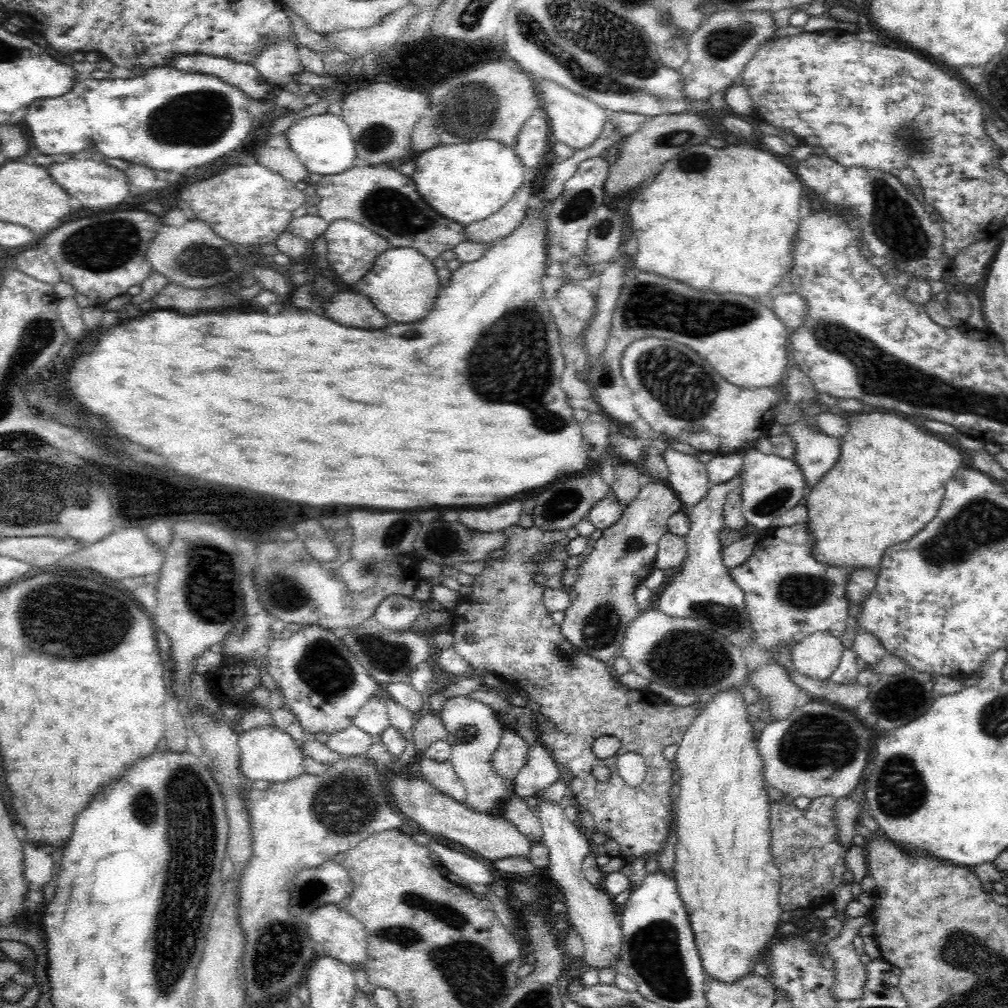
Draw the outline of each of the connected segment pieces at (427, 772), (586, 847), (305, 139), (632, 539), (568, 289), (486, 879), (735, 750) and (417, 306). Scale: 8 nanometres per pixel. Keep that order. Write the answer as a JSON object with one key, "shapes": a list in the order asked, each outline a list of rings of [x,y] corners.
{"shapes":[[[[420,755],[419,765],[417,772],[426,782],[458,802],[466,800],[466,787],[449,760],[437,761]]],[[[544,792],[535,794],[539,800],[538,806],[534,809],[541,821],[543,832],[543,844],[549,848],[550,878],[558,884],[561,899],[567,906],[566,912],[569,916],[569,923],[573,924],[583,940],[583,960],[590,966],[602,970],[606,967],[614,967],[618,970],[619,954],[623,934],[620,926],[620,915],[615,911],[612,897],[602,888],[596,888],[583,873],[583,860],[590,854],[592,842],[579,831],[577,821],[570,821],[560,803],[548,803],[542,797]]],[[[311,115],[293,123],[286,131],[290,148],[298,154],[301,162],[312,174],[340,174],[354,167],[356,162],[356,146],[351,130],[346,121],[338,115]]],[[[652,478],[650,482],[641,486],[638,496],[629,505],[624,506],[618,522],[603,530],[598,540],[591,541],[587,557],[578,565],[581,573],[579,582],[572,588],[578,596],[566,610],[566,617],[560,625],[564,639],[584,654],[589,654],[598,660],[606,661],[616,658],[621,650],[628,626],[641,614],[634,592],[655,568],[660,538],[669,531],[667,520],[684,507],[672,487],[666,482]]],[[[569,282],[558,290],[556,300],[564,306],[564,310],[578,320],[591,320],[596,308],[596,297],[582,283]]],[[[430,838],[427,847],[430,852],[437,854],[441,863],[450,872],[458,875],[458,878],[463,880],[462,884],[464,886],[469,886],[470,884],[490,884],[492,882],[494,876],[490,873],[489,866],[484,862],[480,862],[478,858],[454,850],[454,848],[449,848],[446,844],[442,844],[442,842],[432,838]]],[[[738,687],[724,690],[714,694],[712,700],[707,702],[706,706],[701,709],[698,716],[692,721],[688,730],[683,734],[682,740],[679,742],[679,748],[675,761],[678,769],[676,771],[676,780],[680,785],[680,794],[676,799],[675,813],[677,814],[676,830],[678,843],[675,846],[675,877],[676,889],[680,893],[680,899],[684,901],[686,911],[688,911],[688,919],[690,919],[690,927],[694,931],[694,939],[696,939],[696,947],[700,951],[702,965],[704,965],[704,974],[707,977],[722,981],[722,983],[735,983],[744,975],[753,972],[753,966],[760,960],[764,959],[767,954],[767,946],[777,937],[778,920],[782,914],[780,907],[779,892],[781,889],[781,872],[774,864],[772,853],[770,853],[770,840],[772,840],[770,827],[770,797],[766,791],[766,779],[764,776],[764,761],[760,757],[760,749],[754,737],[754,706],[749,706],[740,693]]],[[[412,247],[390,248],[375,260],[372,269],[356,283],[354,292],[366,294],[378,310],[396,322],[416,322],[434,308],[438,293],[443,288],[436,275],[438,266],[439,263]]]]}

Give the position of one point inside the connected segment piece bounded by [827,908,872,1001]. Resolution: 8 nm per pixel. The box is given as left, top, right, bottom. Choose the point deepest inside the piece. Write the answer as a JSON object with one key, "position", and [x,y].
{"position":[851,973]}

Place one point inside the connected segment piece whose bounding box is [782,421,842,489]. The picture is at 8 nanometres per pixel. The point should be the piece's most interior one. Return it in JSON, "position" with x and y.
{"position":[816,452]}

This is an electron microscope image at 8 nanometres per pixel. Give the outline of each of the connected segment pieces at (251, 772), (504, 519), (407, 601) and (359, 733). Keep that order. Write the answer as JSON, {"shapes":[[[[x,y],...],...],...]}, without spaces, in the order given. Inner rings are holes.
{"shapes":[[[[274,724],[254,727],[249,731],[241,731],[238,738],[238,747],[240,747],[240,771],[244,773],[247,780],[255,782],[256,780],[266,780],[266,782],[279,783],[298,778],[304,774],[304,758],[302,747],[298,741],[287,736]]],[[[510,500],[496,504],[496,508],[478,508],[464,510],[460,514],[460,523],[480,532],[501,531],[503,528],[517,525],[522,516],[522,500]]],[[[391,595],[378,608],[373,623],[380,623],[390,631],[404,631],[413,625],[419,616],[425,615],[425,604],[410,597]]],[[[352,724],[329,735],[328,747],[340,755],[364,755],[371,747],[372,735]]]]}

